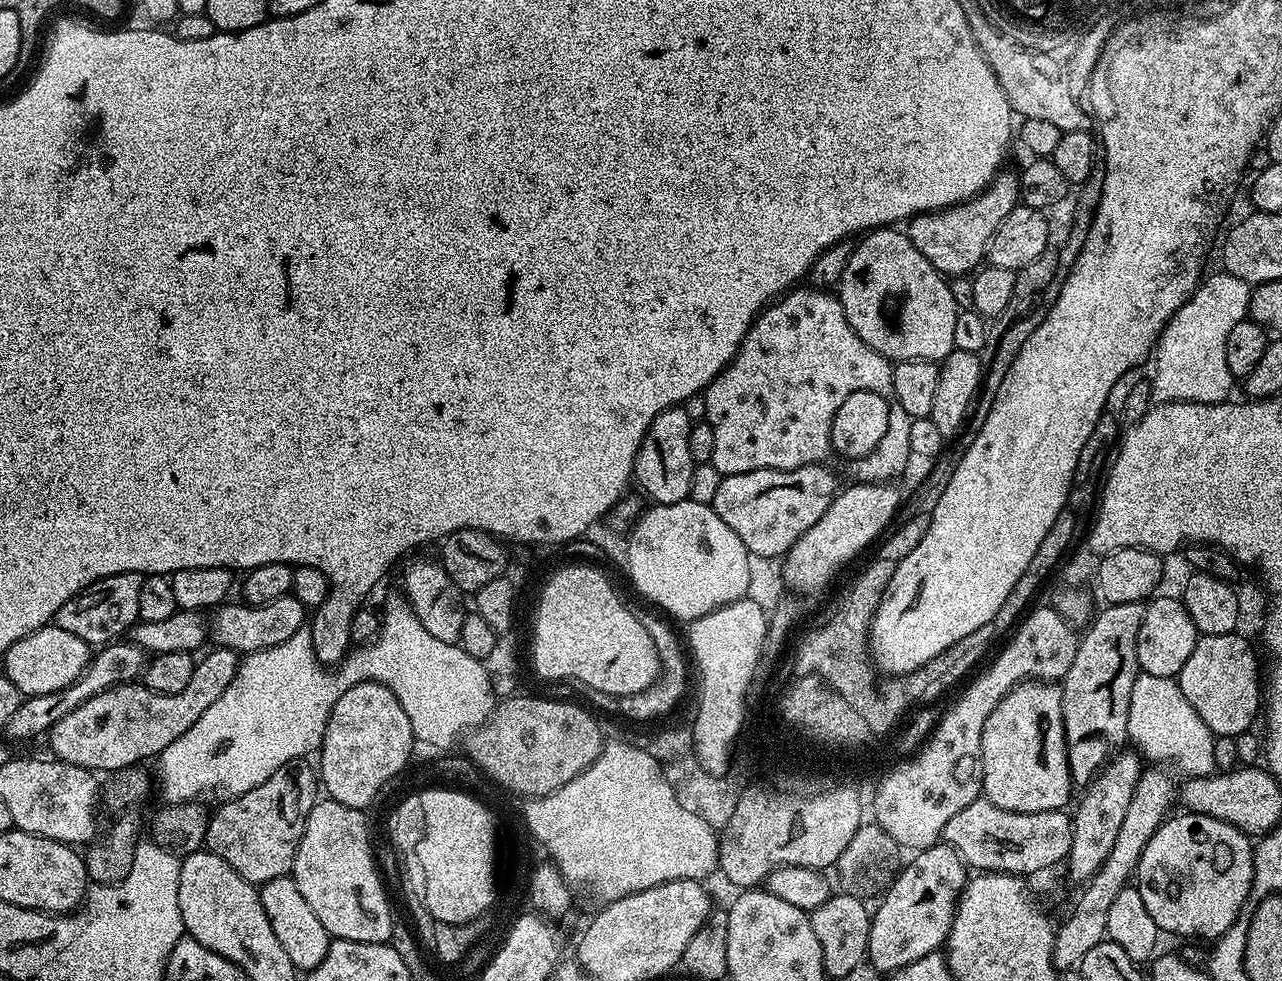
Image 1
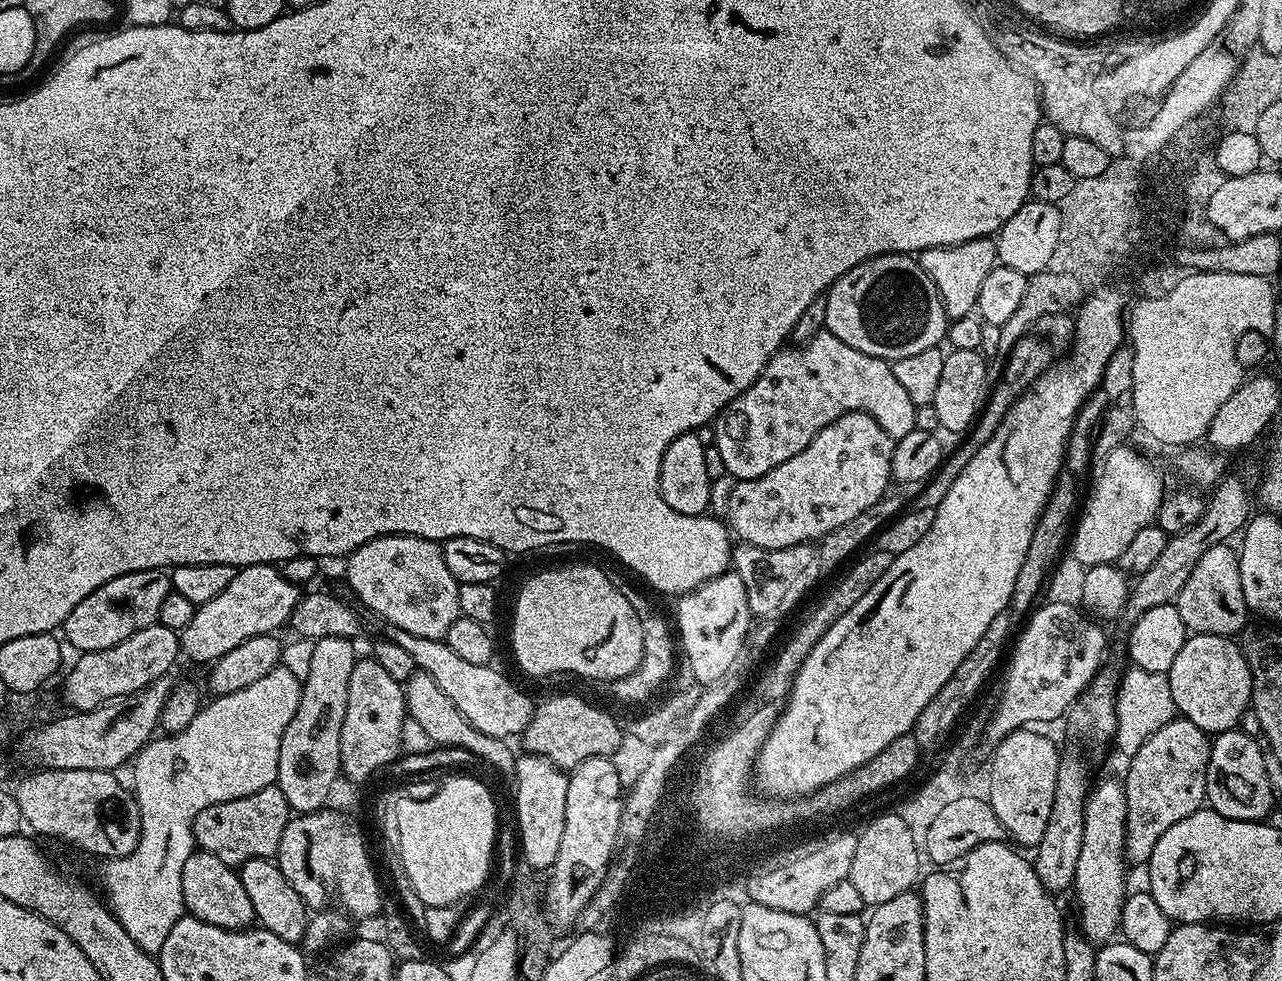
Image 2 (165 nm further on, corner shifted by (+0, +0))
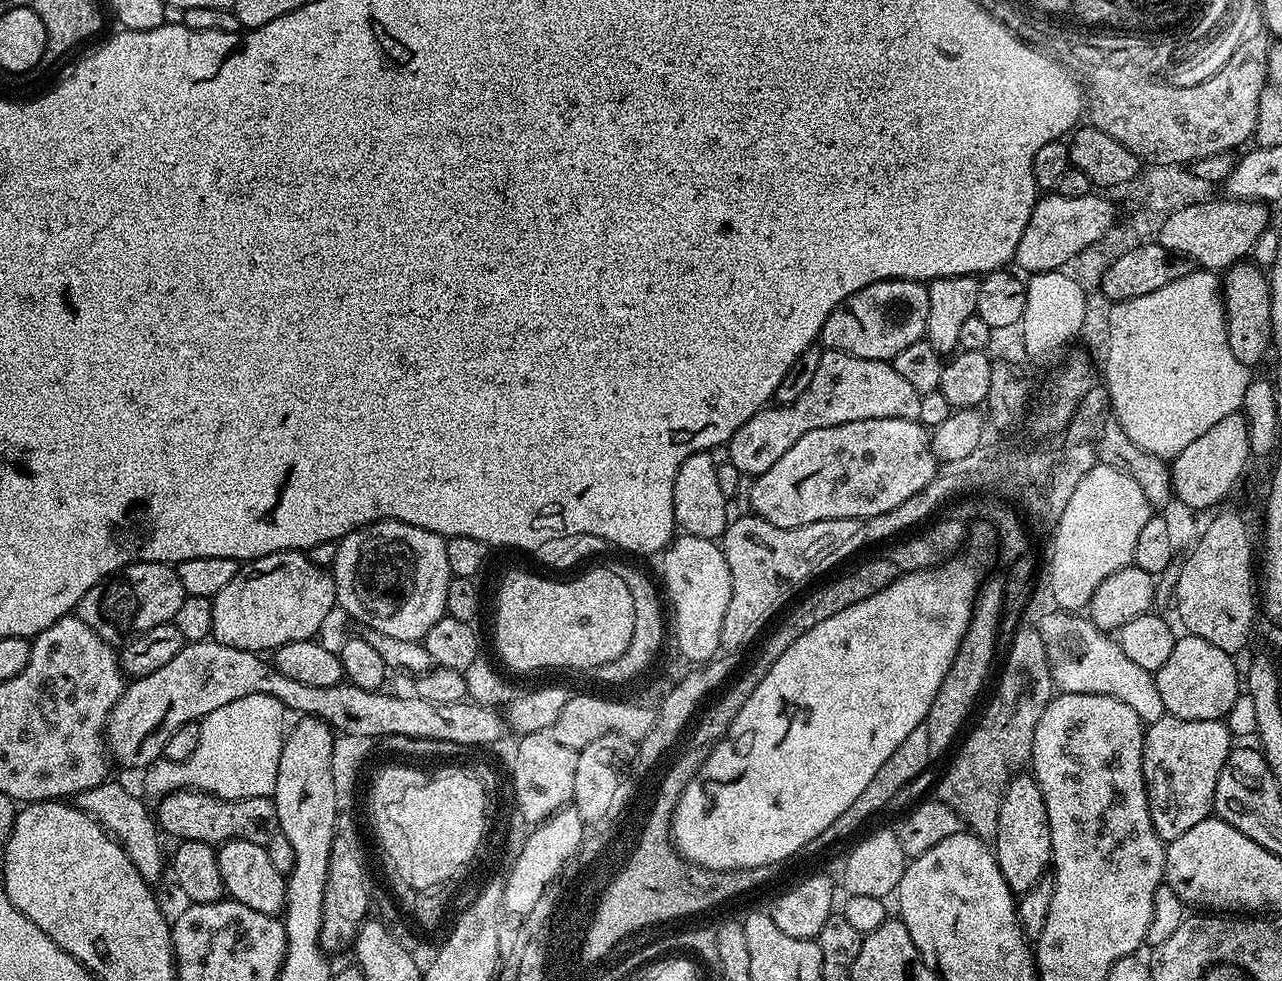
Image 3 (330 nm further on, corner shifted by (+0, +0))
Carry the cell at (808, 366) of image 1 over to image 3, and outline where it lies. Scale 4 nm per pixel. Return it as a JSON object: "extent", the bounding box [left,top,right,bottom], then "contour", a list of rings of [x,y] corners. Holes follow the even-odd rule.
{"extent":[726,351,922,478],"contour":[[[822,351],[822,362],[818,362],[818,370],[810,387],[798,402],[787,406],[765,406],[755,412],[728,439],[726,445],[727,463],[738,466],[741,474],[748,478],[760,476],[802,434],[810,430],[822,430],[826,426],[838,426],[846,422],[858,422],[866,418],[906,418],[918,420],[918,409],[922,393],[914,390],[898,370],[894,370],[891,363],[883,360],[867,360],[851,356],[845,352]]]}

